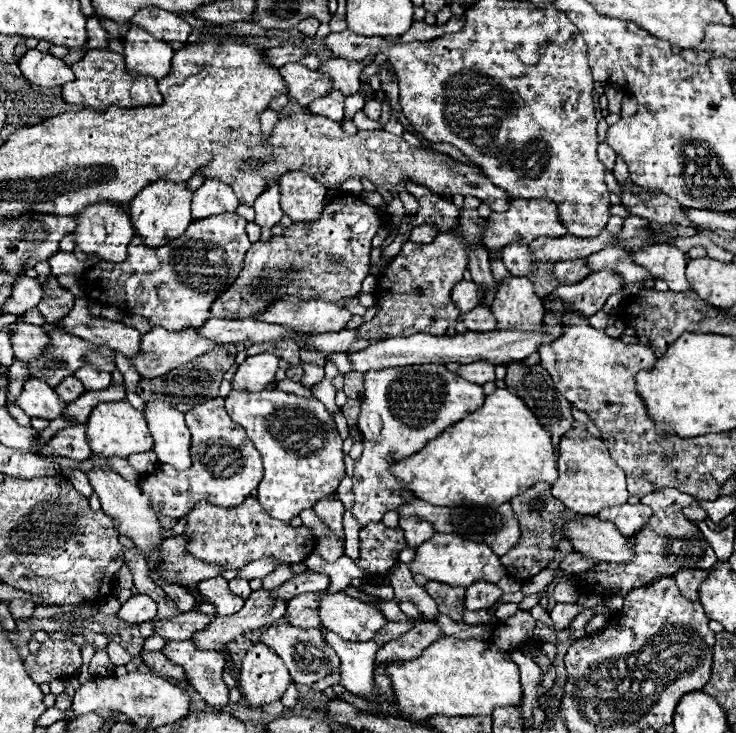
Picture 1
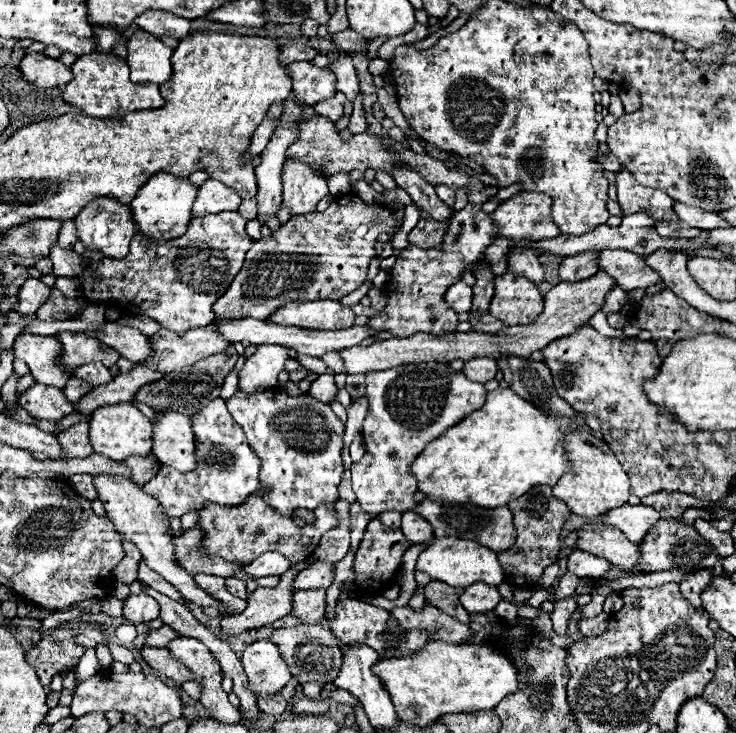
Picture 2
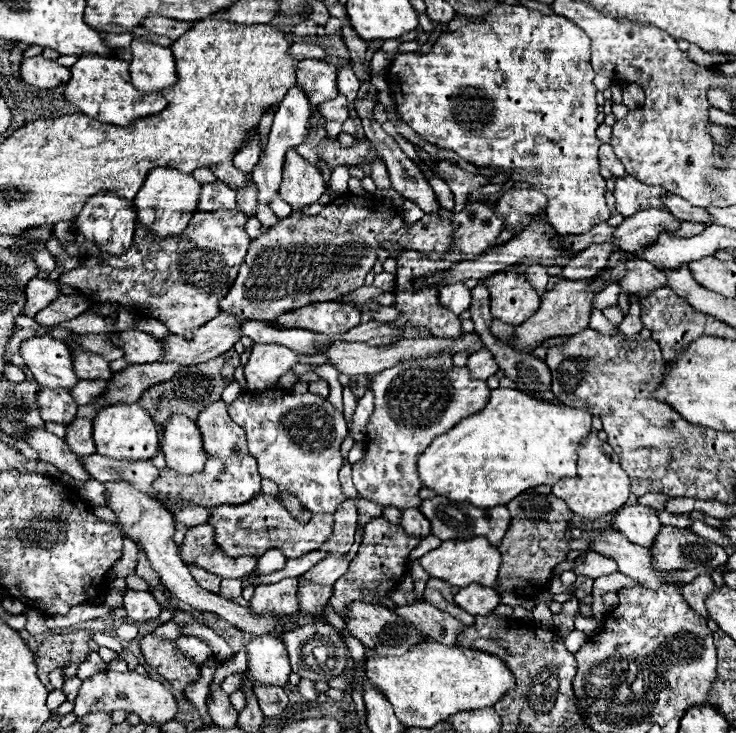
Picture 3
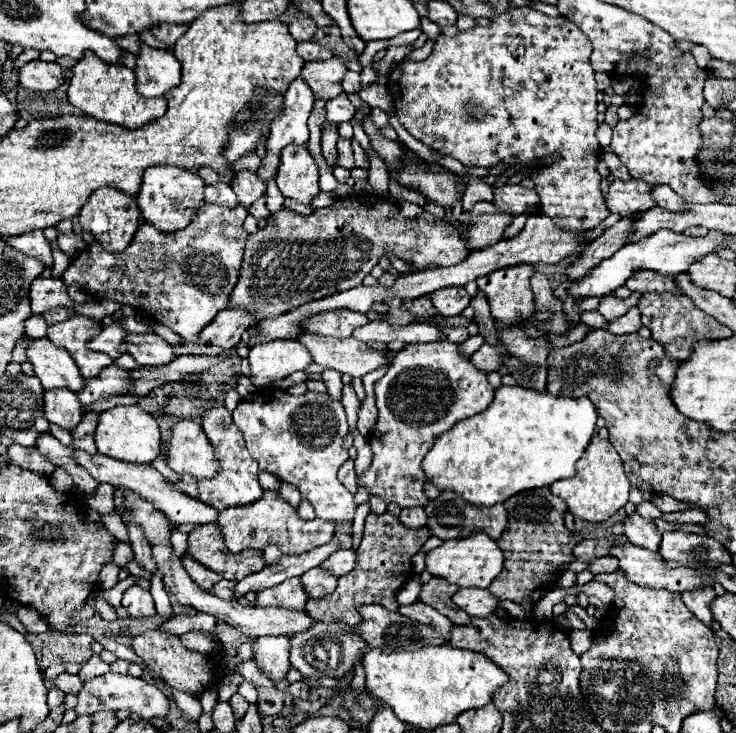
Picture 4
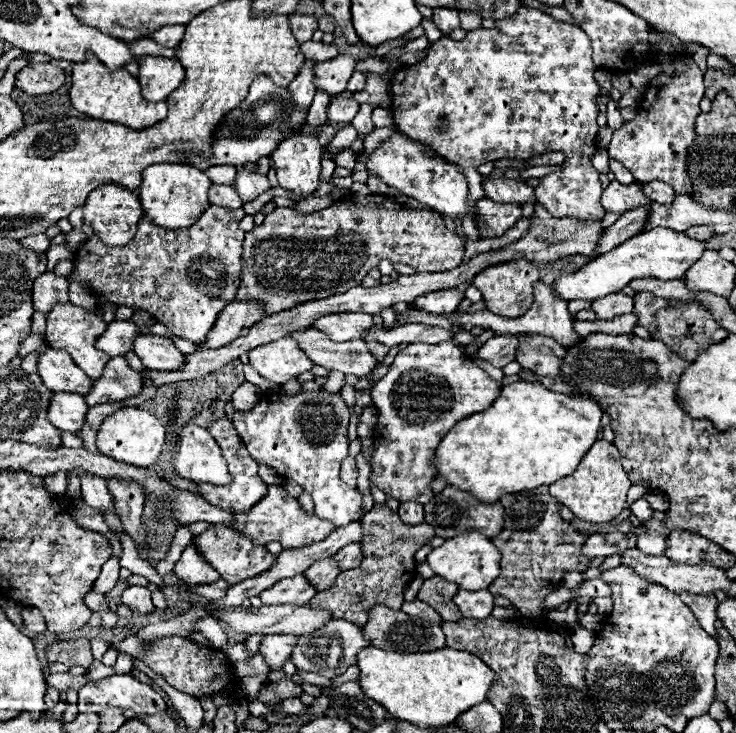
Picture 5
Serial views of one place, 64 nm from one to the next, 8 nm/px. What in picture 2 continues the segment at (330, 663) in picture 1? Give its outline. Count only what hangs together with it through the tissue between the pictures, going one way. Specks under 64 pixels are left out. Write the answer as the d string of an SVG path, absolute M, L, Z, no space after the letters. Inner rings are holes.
M298 624L298 626L292 626L292 628L290 626L276 628L268 636L268 640L274 640L274 644L280 648L280 654L282 654L284 662L290 666L292 676L300 684L306 684L306 682L332 682L340 672L342 652L340 652L338 640L322 624L316 624L316 626Z

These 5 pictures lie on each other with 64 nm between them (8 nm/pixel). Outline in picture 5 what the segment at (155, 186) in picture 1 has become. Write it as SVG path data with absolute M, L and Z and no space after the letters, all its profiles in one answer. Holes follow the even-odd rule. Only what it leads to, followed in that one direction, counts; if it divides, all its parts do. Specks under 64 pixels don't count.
M152 164L142 172L142 184L140 184L140 202L144 216L148 216L156 226L176 230L176 228L188 228L200 218L200 212L204 212L208 202L208 188L212 182L204 176L204 172L190 164Z

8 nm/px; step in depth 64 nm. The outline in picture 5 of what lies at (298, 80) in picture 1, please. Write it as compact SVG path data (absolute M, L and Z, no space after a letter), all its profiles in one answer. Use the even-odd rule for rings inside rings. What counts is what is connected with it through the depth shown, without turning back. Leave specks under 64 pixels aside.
M340 54L326 62L316 62L316 68L314 68L316 90L324 90L328 96L336 96L336 94L344 92L348 78L354 72L356 62L358 60L348 54Z

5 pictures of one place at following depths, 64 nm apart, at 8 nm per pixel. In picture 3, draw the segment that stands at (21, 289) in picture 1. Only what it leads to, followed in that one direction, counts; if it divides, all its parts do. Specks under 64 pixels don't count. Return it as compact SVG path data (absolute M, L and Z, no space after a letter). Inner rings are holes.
M32 278L26 288L26 304L24 304L24 314L26 316L36 316L38 310L48 306L52 300L60 296L56 282L48 282L42 278Z

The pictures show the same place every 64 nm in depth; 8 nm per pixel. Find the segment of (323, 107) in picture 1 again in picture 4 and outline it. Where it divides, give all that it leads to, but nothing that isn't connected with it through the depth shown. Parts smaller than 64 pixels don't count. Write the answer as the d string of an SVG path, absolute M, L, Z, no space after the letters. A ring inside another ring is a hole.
M340 94L326 102L326 120L328 122L334 122L334 124L348 122L354 116L354 112L356 112L356 108L352 106L352 102L348 100L346 94Z

